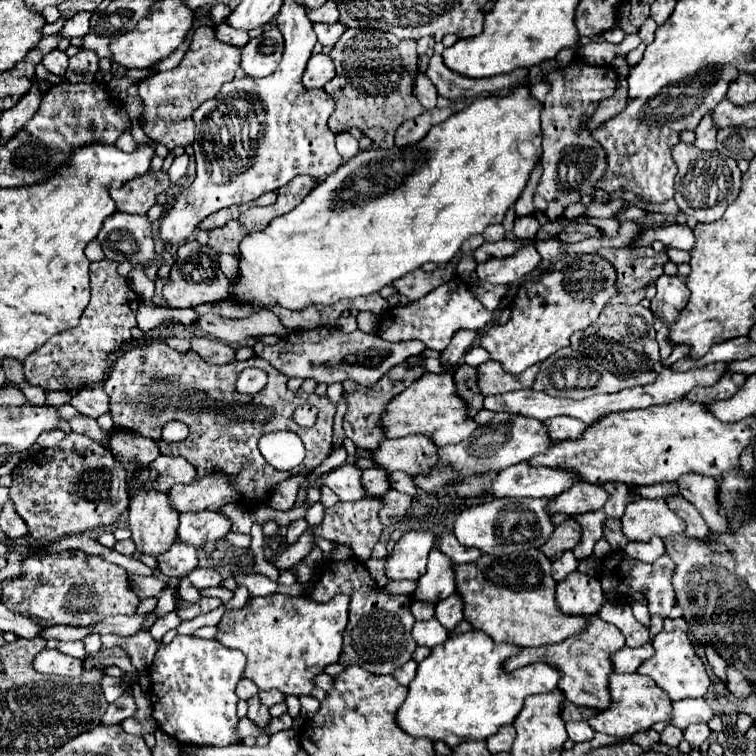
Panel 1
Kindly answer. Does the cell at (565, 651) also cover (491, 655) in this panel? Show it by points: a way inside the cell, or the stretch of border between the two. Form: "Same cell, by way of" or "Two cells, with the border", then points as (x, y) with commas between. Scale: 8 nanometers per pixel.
Two cells, with the border (523, 647), (519, 654), (505, 661), (504, 666), (506, 670), (514, 671), (533, 663), (545, 662), (561, 670), (561, 680), (558, 687)

